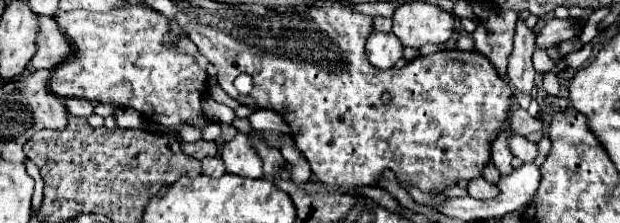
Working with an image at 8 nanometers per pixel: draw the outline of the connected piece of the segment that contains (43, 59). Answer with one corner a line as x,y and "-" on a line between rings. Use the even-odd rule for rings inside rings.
47,16
40,18
36,44
39,50
31,59
30,64
37,70
57,68
61,62
65,62
73,54
73,46
65,38
65,34
61,34
59,24

